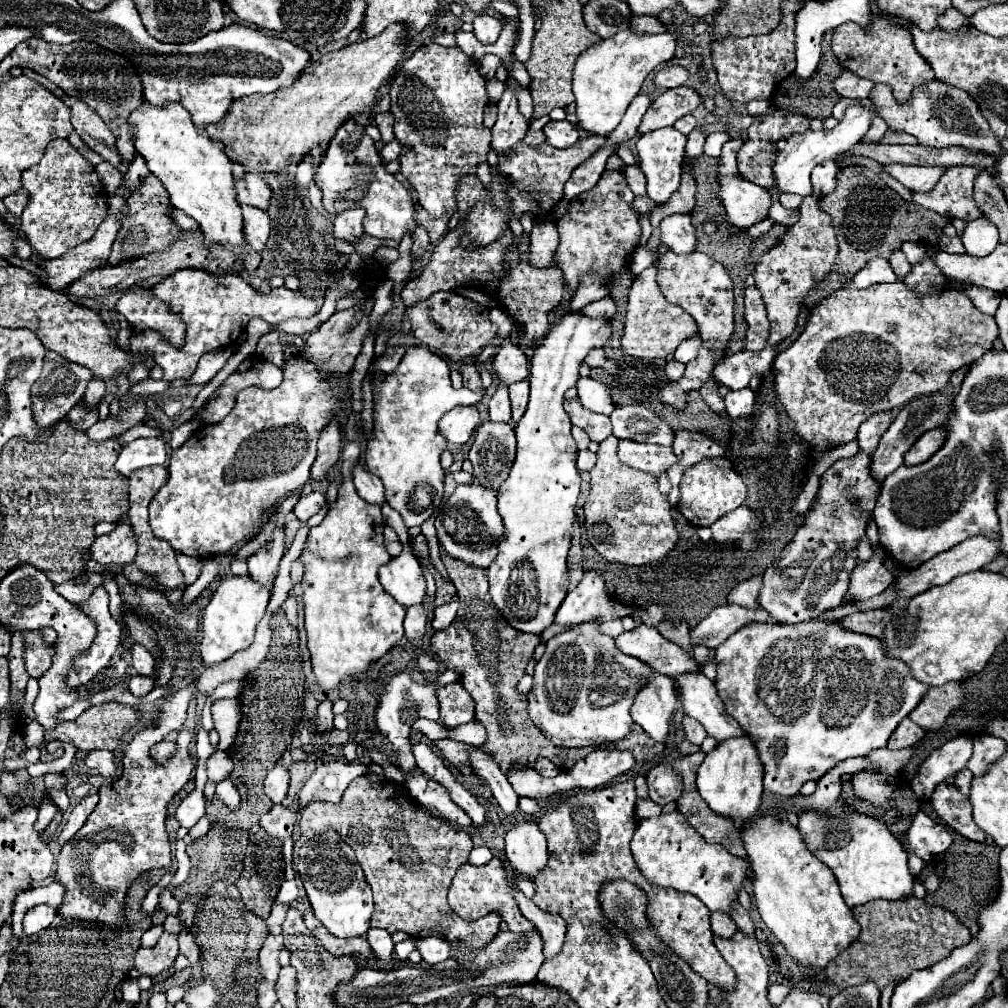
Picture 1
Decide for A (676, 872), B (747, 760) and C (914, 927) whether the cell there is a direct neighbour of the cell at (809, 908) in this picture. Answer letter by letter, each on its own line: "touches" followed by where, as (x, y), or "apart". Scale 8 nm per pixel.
A: touches (749, 866)
B: touches (751, 821)
C: touches (853, 941)

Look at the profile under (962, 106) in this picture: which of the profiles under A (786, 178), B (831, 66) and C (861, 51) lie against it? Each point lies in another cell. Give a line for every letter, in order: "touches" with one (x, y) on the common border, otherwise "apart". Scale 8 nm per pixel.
A: touches (877, 108)
B: apart
C: touches (893, 93)

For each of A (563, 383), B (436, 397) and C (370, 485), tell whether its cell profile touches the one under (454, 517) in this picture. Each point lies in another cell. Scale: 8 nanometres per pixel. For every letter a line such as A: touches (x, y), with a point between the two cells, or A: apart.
A: touches (504, 531)
B: touches (442, 506)
C: apart

